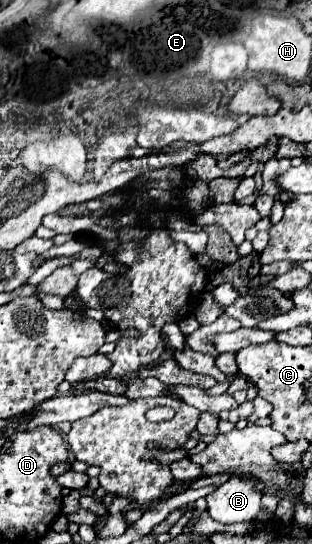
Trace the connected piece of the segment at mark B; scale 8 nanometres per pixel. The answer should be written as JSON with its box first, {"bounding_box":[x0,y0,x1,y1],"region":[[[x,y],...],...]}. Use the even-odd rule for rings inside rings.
{"bounding_box":[205,476,261,524],"region":[[[231,476],[225,484],[205,496],[207,512],[221,524],[247,524],[261,510],[261,490],[243,476]]]}

